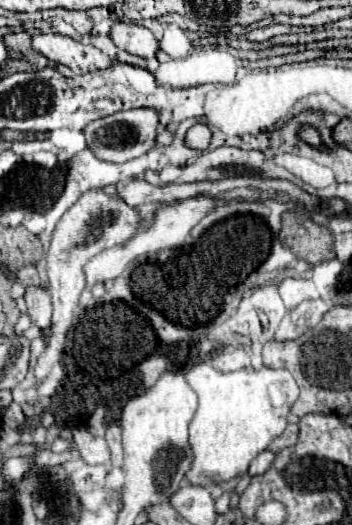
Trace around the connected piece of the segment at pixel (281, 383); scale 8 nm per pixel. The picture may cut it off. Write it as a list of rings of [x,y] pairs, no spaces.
[[[202,361],[186,371],[186,379],[198,395],[198,411],[190,423],[194,461],[184,483],[200,487],[242,477],[250,461],[286,429],[286,415],[298,399],[298,385],[286,369],[262,367],[256,371],[248,367],[234,373],[220,373]]]

